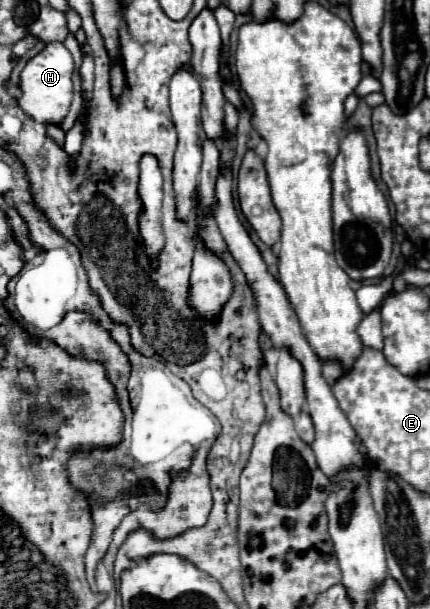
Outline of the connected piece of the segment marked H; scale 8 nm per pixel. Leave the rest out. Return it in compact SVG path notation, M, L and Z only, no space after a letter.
M48 43L44 51L40 51L34 59L30 59L20 75L20 95L18 103L22 111L38 121L38 123L62 123L66 117L70 103L72 103L72 71L74 61L70 51L64 47L64 43Z

